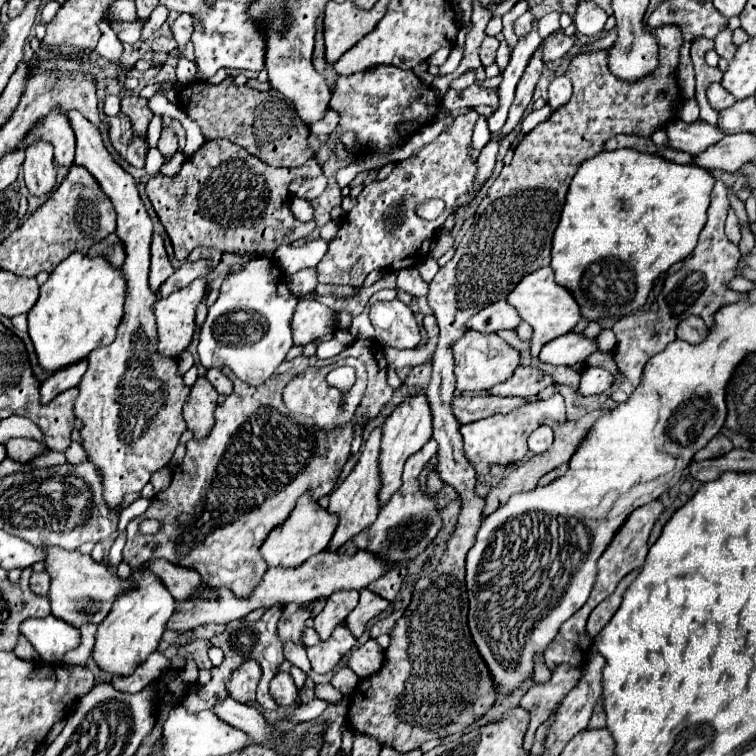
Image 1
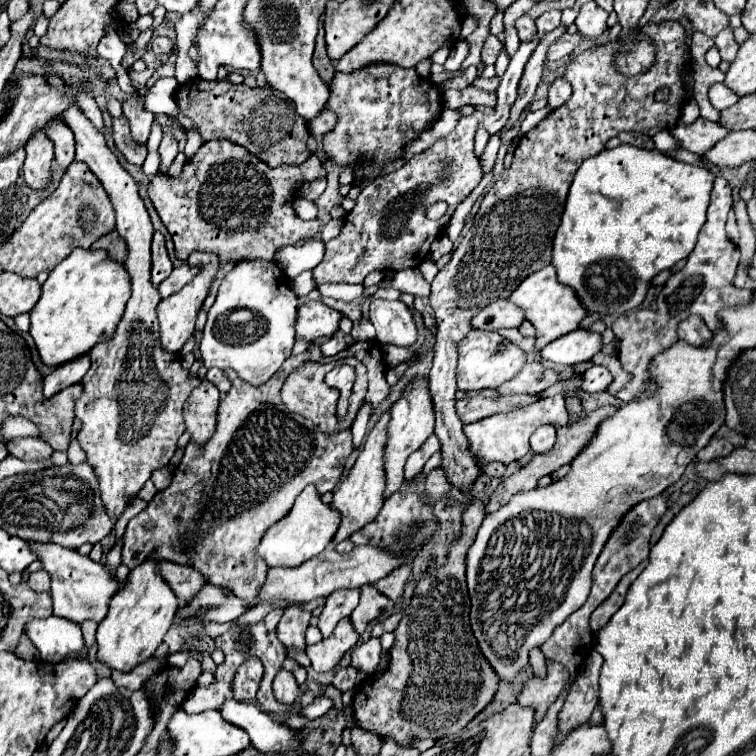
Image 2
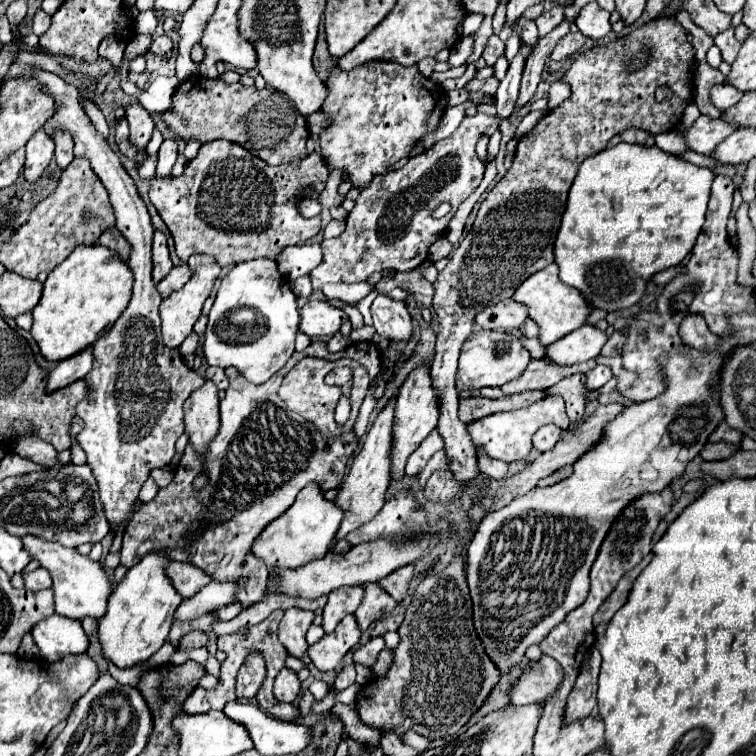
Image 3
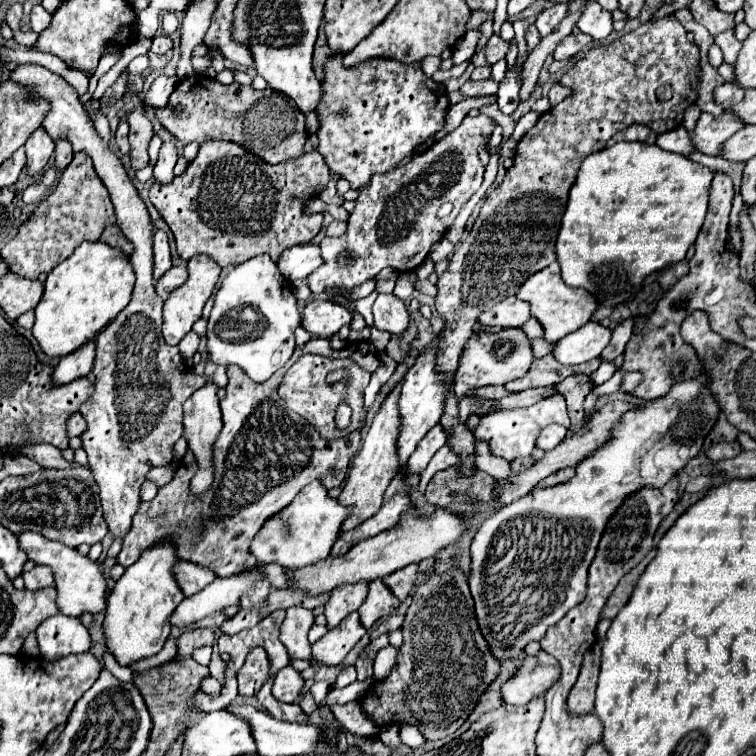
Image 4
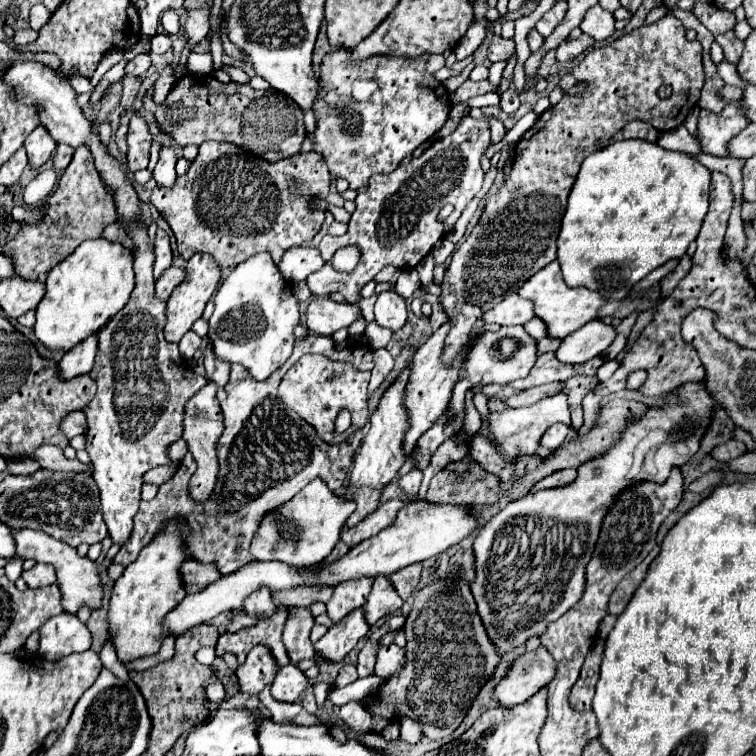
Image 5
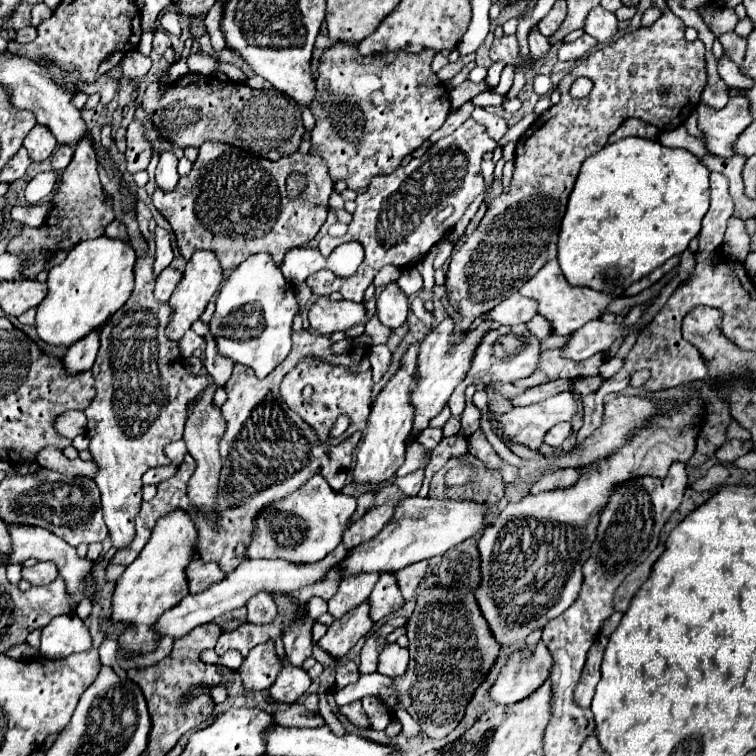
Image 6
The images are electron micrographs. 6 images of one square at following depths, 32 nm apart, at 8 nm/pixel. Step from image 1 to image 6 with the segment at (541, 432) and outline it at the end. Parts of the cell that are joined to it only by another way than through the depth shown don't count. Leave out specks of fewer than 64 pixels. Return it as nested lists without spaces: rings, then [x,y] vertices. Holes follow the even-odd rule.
[[[562,422],[562,424],[556,424],[556,426],[552,426],[552,428],[546,432],[544,442],[546,442],[548,446],[558,448],[558,446],[564,444],[564,440],[566,440],[568,434],[570,434],[570,430],[572,430],[570,424],[564,424],[564,422]]]

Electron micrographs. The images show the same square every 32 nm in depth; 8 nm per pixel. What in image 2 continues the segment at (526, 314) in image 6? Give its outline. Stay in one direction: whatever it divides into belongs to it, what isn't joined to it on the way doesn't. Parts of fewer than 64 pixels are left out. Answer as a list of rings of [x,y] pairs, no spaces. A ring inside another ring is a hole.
[[[498,300],[496,304],[482,308],[472,318],[472,328],[492,332],[502,328],[518,328],[522,322],[524,322],[524,316],[520,316],[520,308],[514,308],[510,300]]]

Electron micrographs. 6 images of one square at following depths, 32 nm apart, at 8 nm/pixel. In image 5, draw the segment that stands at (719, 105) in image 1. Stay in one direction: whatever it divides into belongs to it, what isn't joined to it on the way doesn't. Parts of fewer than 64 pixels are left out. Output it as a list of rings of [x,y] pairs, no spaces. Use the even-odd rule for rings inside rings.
[[[724,84],[724,86],[720,88],[718,96],[720,96],[722,100],[726,100],[726,104],[730,104],[730,102],[738,102],[738,100],[742,100],[744,90],[738,88],[738,86],[728,86],[728,84]]]

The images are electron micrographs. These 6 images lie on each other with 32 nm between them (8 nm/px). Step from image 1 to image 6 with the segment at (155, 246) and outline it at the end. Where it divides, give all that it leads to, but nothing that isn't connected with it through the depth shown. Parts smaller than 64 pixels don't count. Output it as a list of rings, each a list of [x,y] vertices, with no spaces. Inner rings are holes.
[[[156,228],[156,260],[154,260],[154,274],[158,276],[164,268],[170,266],[174,254],[170,246],[170,234],[164,228]]]

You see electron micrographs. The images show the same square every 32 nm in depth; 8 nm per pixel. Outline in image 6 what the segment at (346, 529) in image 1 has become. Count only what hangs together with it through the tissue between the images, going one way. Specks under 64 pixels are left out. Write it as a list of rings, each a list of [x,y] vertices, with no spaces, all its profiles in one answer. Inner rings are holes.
[[[412,344],[410,350],[406,352],[402,366],[398,370],[396,376],[392,376],[392,380],[386,384],[386,388],[378,394],[372,412],[370,412],[370,420],[368,420],[368,430],[364,434],[364,440],[358,448],[358,456],[356,456],[356,466],[354,466],[354,484],[370,484],[370,486],[380,486],[384,482],[388,482],[396,470],[404,464],[404,452],[406,452],[406,444],[404,440],[408,438],[408,432],[412,428],[412,408],[408,408],[408,388],[412,388],[412,384],[416,384],[416,352],[418,352],[420,344]],[[366,490],[362,496],[358,496],[358,498],[356,498],[356,500],[358,500],[358,508],[356,508],[356,512],[352,514],[350,522],[360,520],[368,510],[372,510],[372,508],[374,508],[374,498],[376,498],[376,494],[374,494],[372,490]]]

